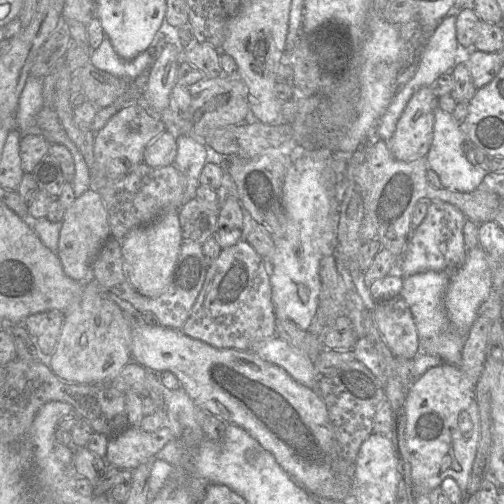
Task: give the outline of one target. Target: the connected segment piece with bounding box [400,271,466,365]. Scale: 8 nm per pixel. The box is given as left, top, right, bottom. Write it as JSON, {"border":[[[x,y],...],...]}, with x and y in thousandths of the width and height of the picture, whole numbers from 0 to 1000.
{"border":[[[843,538],[800,550],[794,585],[808,601],[829,659],[833,700],[867,706],[881,720],[913,724],[923,669],[895,645],[881,595],[893,542]]]}

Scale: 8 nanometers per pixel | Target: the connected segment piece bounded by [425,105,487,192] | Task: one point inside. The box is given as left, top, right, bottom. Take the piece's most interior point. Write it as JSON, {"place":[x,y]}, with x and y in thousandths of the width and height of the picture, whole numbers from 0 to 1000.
{"place":[883,312]}

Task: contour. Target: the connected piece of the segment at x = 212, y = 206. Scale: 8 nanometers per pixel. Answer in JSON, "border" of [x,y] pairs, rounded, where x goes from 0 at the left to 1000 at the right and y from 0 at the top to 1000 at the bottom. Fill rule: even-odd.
{"border":[[[385,391],[353,419],[355,442],[365,474],[403,484],[431,456],[437,405]]]}

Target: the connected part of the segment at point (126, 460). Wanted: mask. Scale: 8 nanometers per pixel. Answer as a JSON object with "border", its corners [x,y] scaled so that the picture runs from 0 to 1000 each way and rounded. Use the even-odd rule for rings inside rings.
{"border":[[[333,829],[329,837],[310,855],[306,857],[292,857],[284,853],[280,847],[266,847],[256,845],[248,855],[244,855],[240,861],[216,869],[214,885],[212,885],[212,897],[208,903],[208,913],[212,919],[226,923],[238,933],[260,933],[264,935],[274,925],[288,917],[302,917],[304,911],[310,909],[310,901],[337,875],[345,873],[343,859],[333,847]]]}

